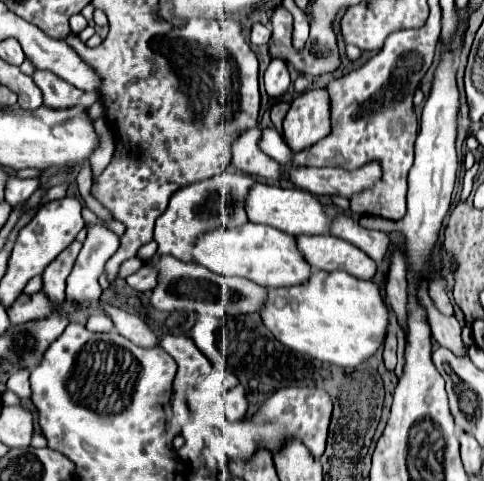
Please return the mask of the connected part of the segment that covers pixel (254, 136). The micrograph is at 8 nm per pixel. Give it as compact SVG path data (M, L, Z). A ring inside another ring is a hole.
M255 126L243 132L233 144L233 166L245 174L261 176L267 180L285 180L283 168L259 148L261 128Z

